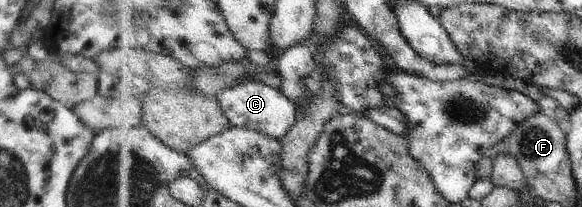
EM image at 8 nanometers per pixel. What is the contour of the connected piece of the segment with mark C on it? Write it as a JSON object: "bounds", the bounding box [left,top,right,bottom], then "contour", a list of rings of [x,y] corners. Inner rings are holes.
{"bounds":[220,78,299,140],"contour":[[[253,78],[245,80],[237,87],[223,91],[220,101],[227,112],[227,117],[230,117],[232,127],[250,128],[275,139],[282,140],[287,137],[299,119],[297,105],[287,99],[283,90],[275,89]]]}

